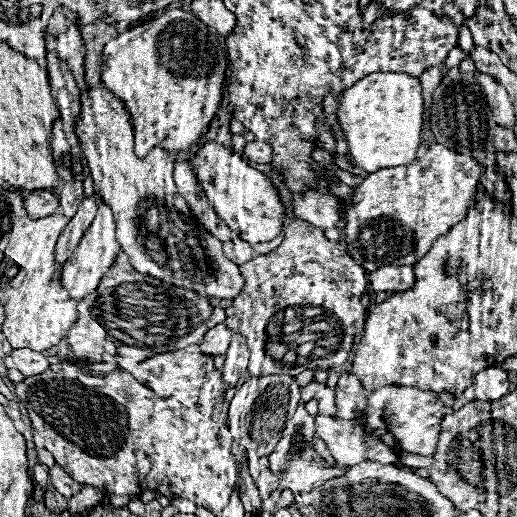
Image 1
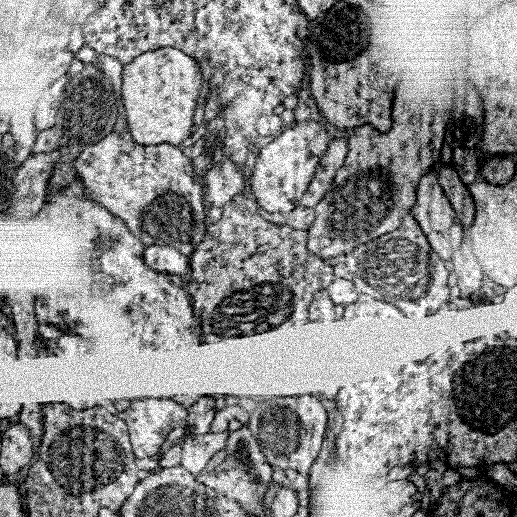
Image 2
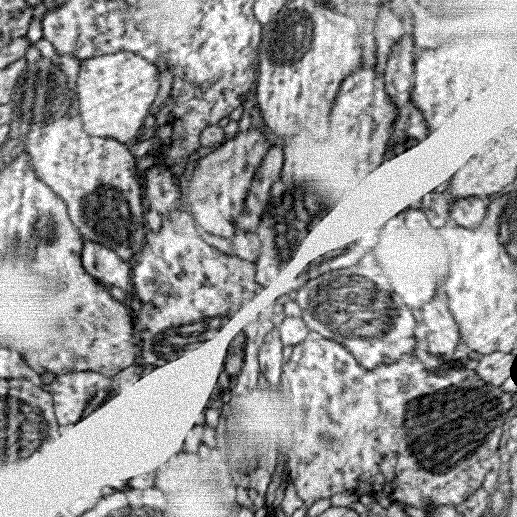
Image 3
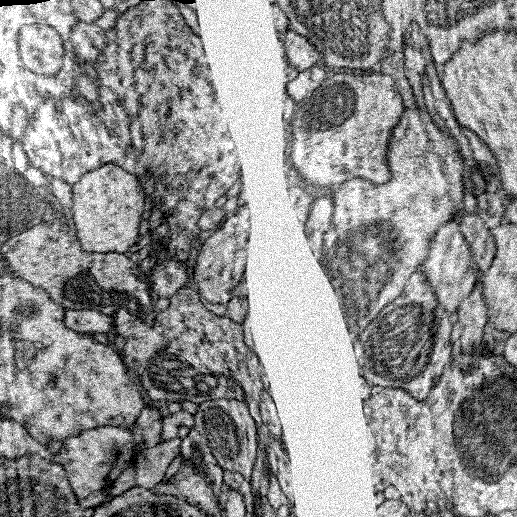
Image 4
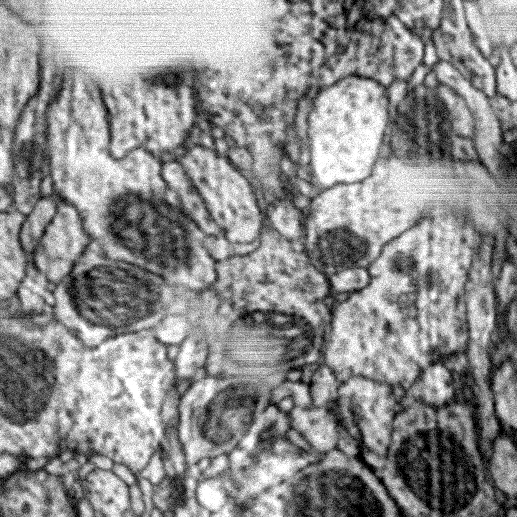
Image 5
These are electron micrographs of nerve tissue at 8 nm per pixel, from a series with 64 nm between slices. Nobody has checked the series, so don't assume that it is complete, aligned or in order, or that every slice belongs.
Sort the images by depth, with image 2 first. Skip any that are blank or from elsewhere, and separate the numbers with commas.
2, 4, 1, 5, 3

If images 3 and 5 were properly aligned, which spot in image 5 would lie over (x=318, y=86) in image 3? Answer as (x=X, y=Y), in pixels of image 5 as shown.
(x=123, y=103)

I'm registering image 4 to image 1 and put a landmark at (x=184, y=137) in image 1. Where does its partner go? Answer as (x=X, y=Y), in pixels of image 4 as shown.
(x=321, y=176)

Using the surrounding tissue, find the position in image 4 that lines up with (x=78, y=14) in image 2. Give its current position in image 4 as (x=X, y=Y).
(x=10, y=123)

